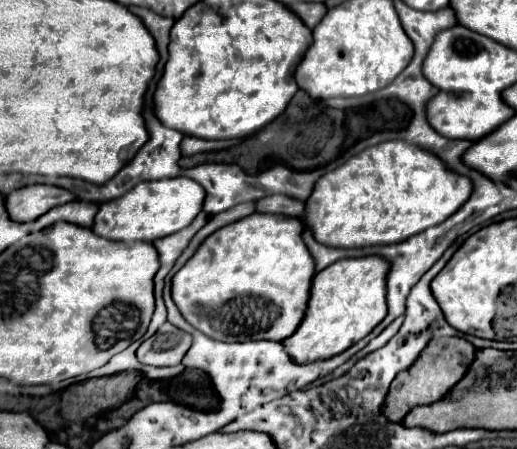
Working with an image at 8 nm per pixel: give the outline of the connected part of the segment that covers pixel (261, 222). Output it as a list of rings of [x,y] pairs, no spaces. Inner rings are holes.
[[[253,213],[209,235],[197,253],[173,277],[173,301],[181,315],[201,333],[217,341],[283,341],[299,327],[315,275],[315,261],[303,243],[303,223],[297,217]]]

